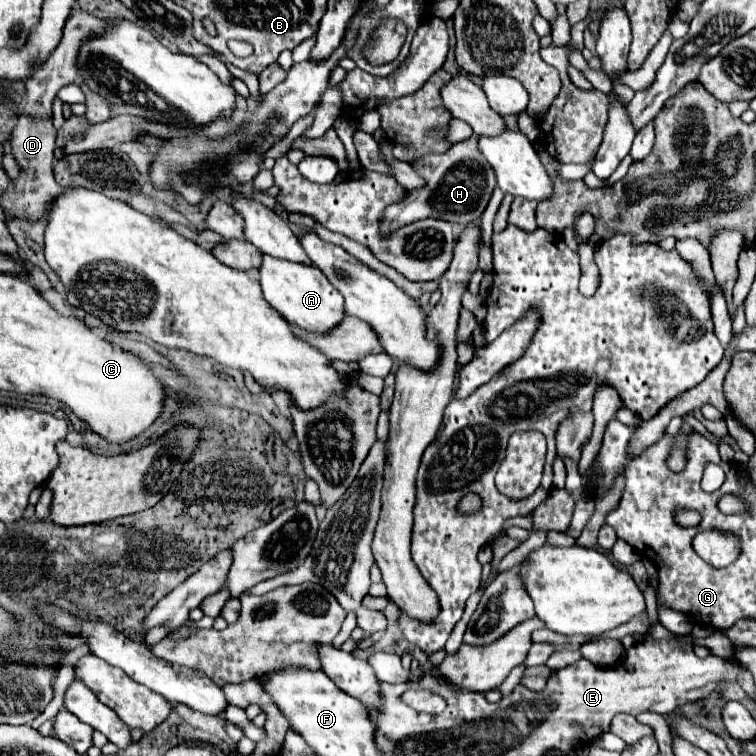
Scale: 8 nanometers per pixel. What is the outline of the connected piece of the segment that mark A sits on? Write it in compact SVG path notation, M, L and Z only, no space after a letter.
M263 255L259 267L259 279L265 301L289 323L299 325L307 331L327 331L345 317L343 295L327 281L323 271L315 265L299 265L297 261L279 261L277 257Z

